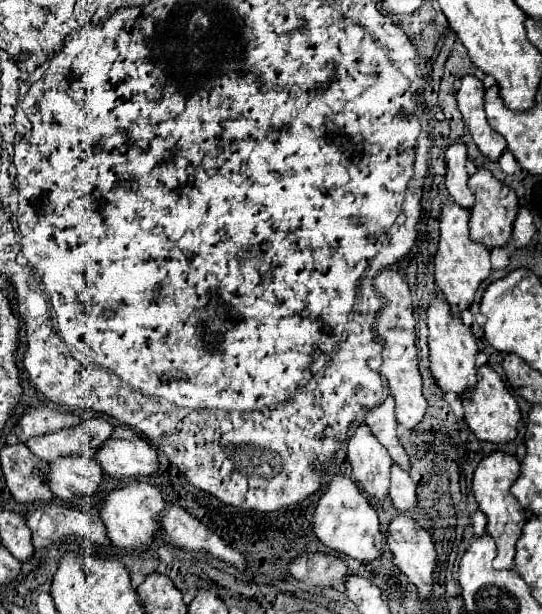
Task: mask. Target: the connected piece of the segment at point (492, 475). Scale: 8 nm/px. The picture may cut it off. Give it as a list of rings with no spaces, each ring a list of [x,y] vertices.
[[[492,451],[482,457],[482,461],[478,463],[474,471],[474,479],[472,479],[472,491],[474,491],[476,503],[488,519],[486,531],[494,537],[496,547],[498,547],[498,557],[494,559],[496,569],[510,569],[514,565],[514,543],[526,519],[526,511],[522,509],[518,499],[510,493],[510,485],[518,477],[518,471],[520,471],[520,461],[514,455],[506,451]]]

